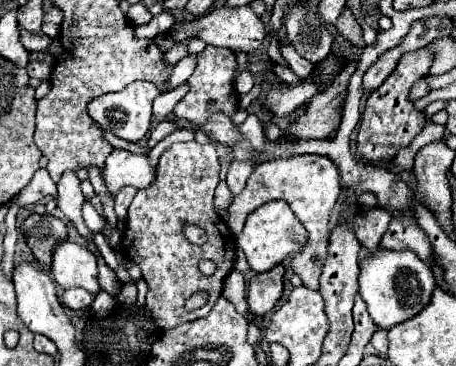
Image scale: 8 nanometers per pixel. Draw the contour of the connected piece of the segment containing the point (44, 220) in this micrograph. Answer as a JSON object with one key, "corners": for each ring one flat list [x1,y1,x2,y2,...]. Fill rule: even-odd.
{"corners":[[31,213,21,229,27,237,27,243,35,259,43,265,43,269,49,269,53,249,57,247,57,243,67,239,67,225,59,217,53,217,49,213]]}

